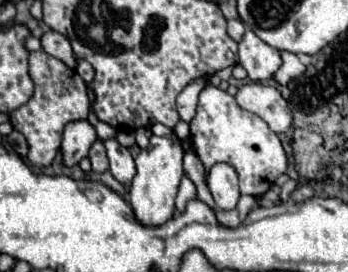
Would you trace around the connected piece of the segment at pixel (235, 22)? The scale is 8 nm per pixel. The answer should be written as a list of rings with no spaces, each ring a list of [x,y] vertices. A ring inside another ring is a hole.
[[[231,19],[229,21],[229,29],[227,29],[227,33],[229,33],[229,37],[233,39],[233,41],[241,41],[243,39],[243,33],[245,33],[245,27],[243,27],[243,23],[239,21],[239,19]]]

